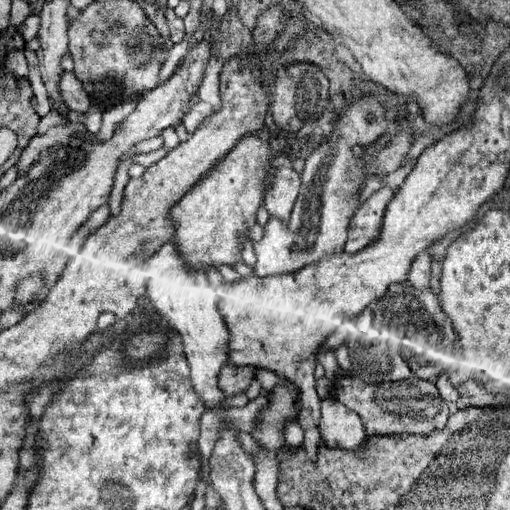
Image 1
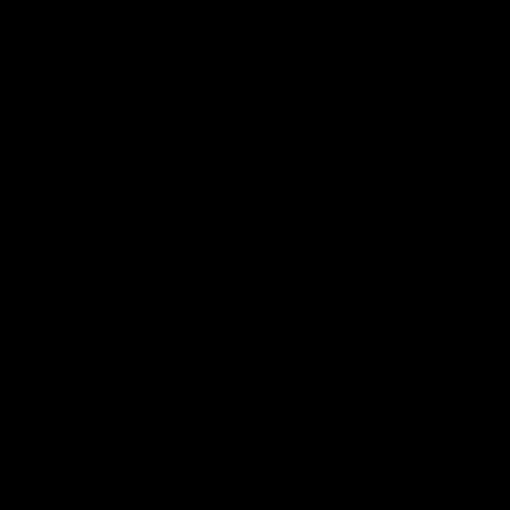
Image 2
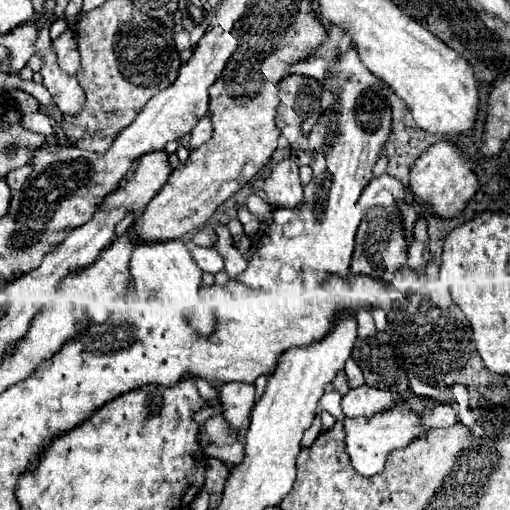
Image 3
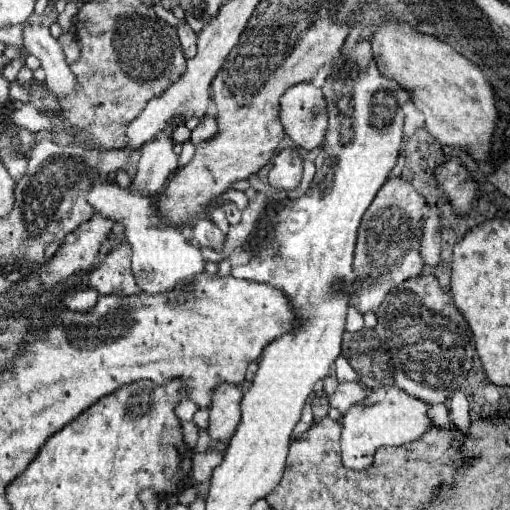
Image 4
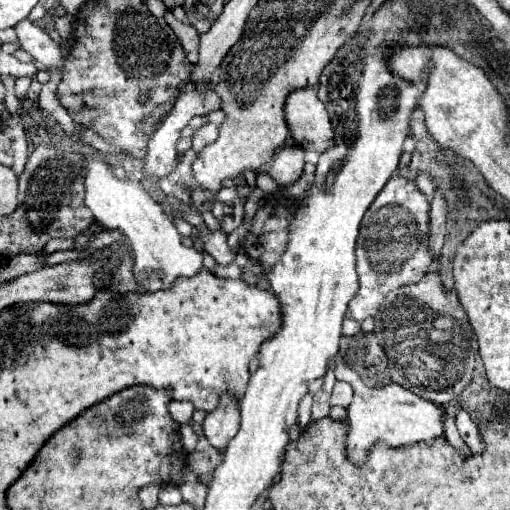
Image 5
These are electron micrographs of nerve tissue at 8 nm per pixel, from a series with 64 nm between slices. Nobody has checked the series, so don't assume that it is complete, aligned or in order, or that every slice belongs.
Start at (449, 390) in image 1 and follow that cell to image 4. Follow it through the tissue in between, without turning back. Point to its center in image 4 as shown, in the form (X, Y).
(460, 411)

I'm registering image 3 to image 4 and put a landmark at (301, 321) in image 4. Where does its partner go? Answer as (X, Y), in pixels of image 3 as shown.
(311, 327)

